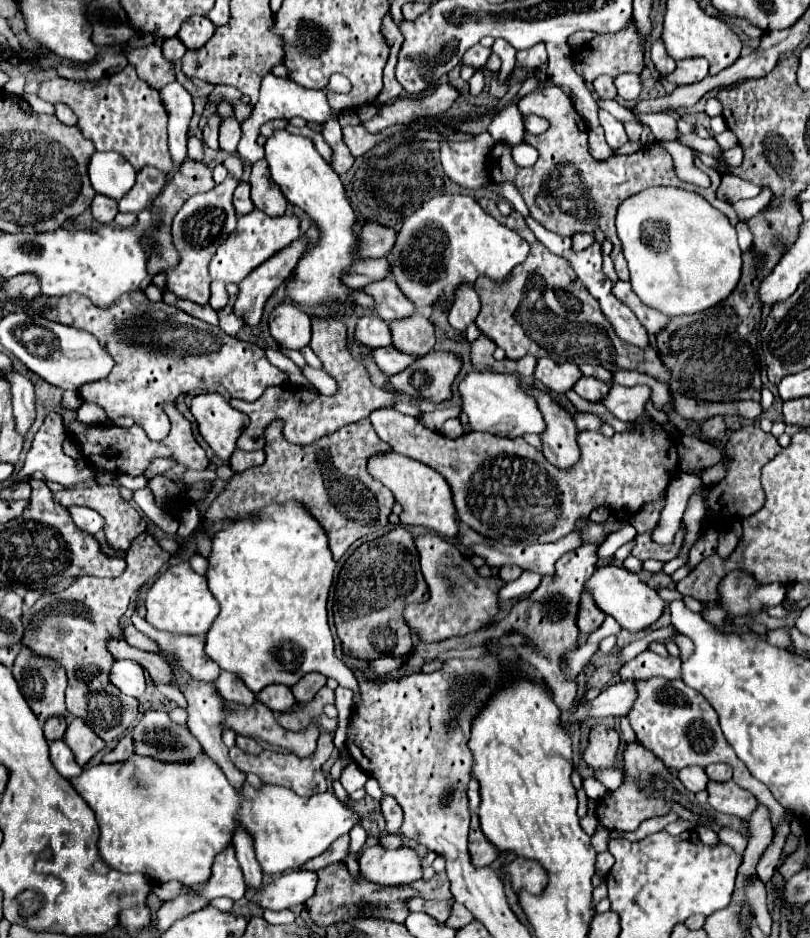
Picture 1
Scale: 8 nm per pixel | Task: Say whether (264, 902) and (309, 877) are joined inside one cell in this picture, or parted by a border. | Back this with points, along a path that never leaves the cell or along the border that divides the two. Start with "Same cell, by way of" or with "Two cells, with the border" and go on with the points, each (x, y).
Same cell, by way of (264, 898)

